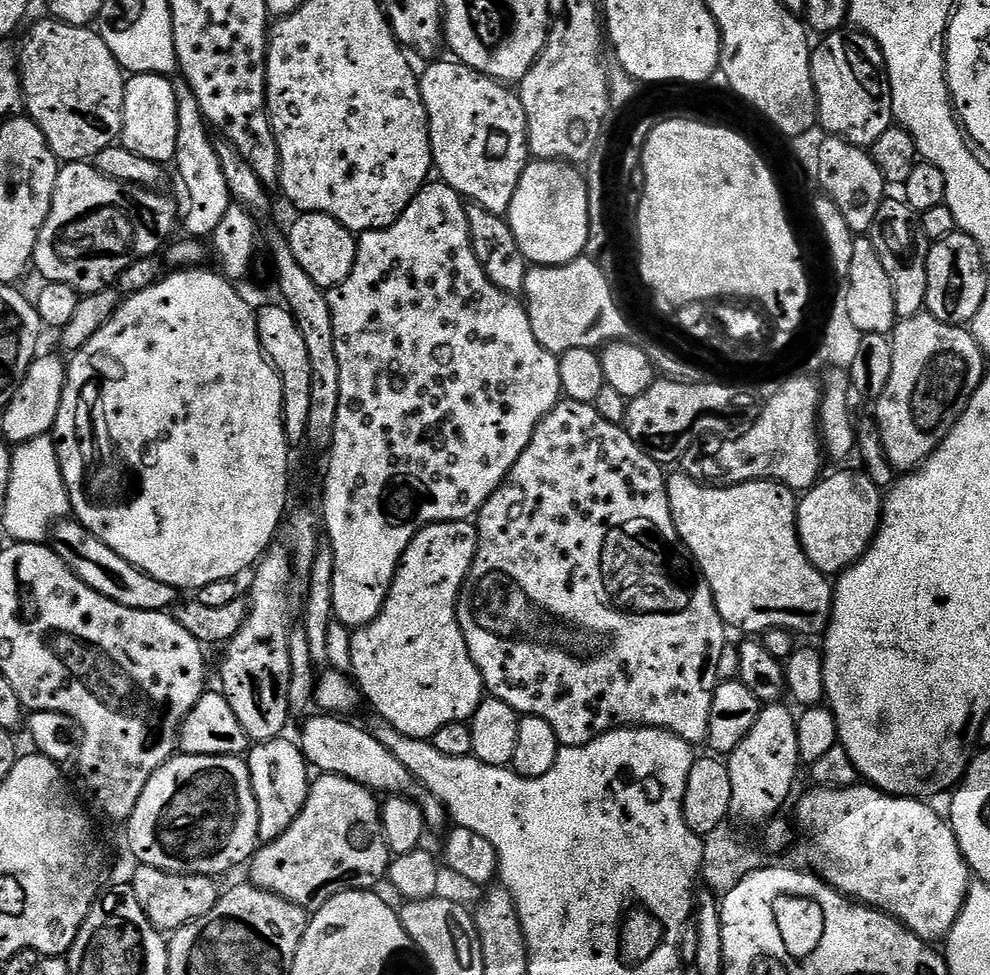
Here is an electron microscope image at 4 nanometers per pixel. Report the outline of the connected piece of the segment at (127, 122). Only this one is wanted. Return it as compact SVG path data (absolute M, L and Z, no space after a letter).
M149 72L132 74L124 82L124 109L119 143L130 154L146 158L161 166L175 161L178 146L178 102L173 81Z

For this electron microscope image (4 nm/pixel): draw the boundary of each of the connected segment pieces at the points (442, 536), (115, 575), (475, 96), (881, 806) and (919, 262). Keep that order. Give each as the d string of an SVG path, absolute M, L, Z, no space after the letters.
M472 520L427 524L406 546L379 614L367 626L351 633L350 676L359 695L372 703L383 723L415 740L431 741L442 726L471 721L486 696L484 679L470 658L456 617L456 603L476 557L477 535Z
M69 518L52 529L50 547L79 580L86 582L86 586L122 606L147 612L168 612L177 603L178 590L174 586L158 582L158 578L150 578L142 570L130 566L130 562L114 554L110 546L94 538L94 534L90 534L75 519Z
M437 59L423 73L419 73L420 93L428 115L428 129L432 143L432 163L435 171L440 171L439 179L449 184L465 201L478 205L491 216L504 216L511 205L519 179L530 161L528 151L528 123L526 110L522 110L522 102L511 87L499 80L467 68L455 59Z
M857 782L848 786L847 788L829 788L829 787L813 787L813 792L808 792L804 797L801 798L800 801L796 804L796 820L795 823L798 825L800 823L800 828L802 831L808 835L808 840L812 843L812 852L816 855L816 868L815 871L818 873L820 879L825 880L826 883L831 886L831 888L836 889L837 892L841 892L843 896L847 896L859 903L867 904L870 908L875 908L878 912L885 912L887 916L892 916L895 920L900 921L904 927L909 928L914 935L916 935L920 940L927 940L929 942L937 942L936 940L943 941L945 937L947 937L948 932L954 926L954 922L958 922L958 914L962 910L962 906L966 902L966 898L968 897L968 885L970 883L970 869L968 867L968 863L964 861L964 855L962 854L962 850L958 846L958 842L956 841L956 835L954 834L954 830L952 829L951 823L945 817L940 816L938 813L933 810L931 803L925 802L920 798L909 798L907 796L893 796L886 792L881 792L879 788L867 783L867 782Z
M886 198L880 205L878 206L878 214L874 214L874 222L868 227L866 233L868 240L874 246L874 250L878 254L879 260L882 262L882 270L886 270L886 274L890 277L890 286L894 290L894 310L896 311L897 317L900 320L908 320L912 316L919 316L921 313L925 311L927 302L928 302L928 250L929 245L926 243L924 236L920 232L920 222L917 216L917 213L912 211L912 207L906 203L904 203L903 199L896 198L896 200L892 200L892 198Z

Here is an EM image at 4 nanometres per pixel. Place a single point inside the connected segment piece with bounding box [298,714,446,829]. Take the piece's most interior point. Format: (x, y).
(333, 745)

